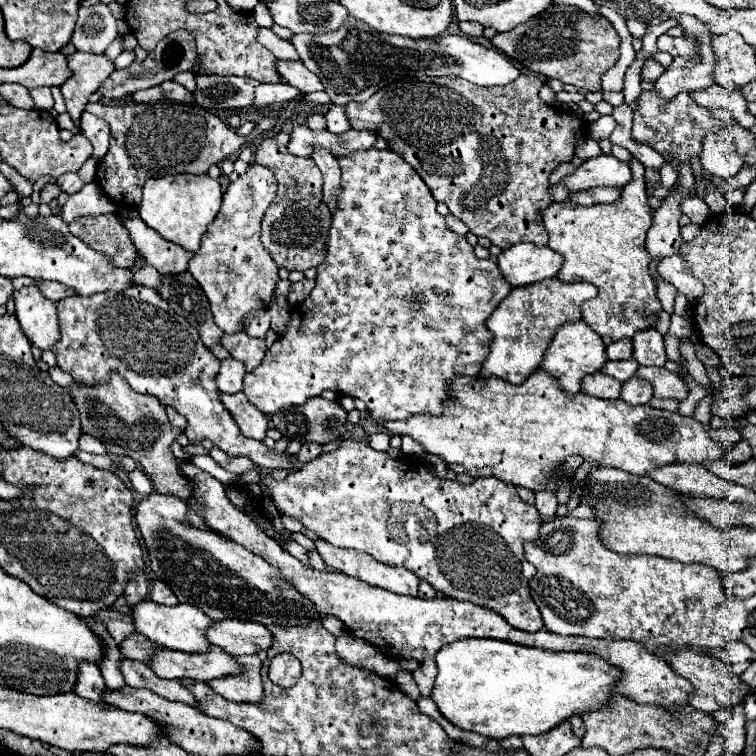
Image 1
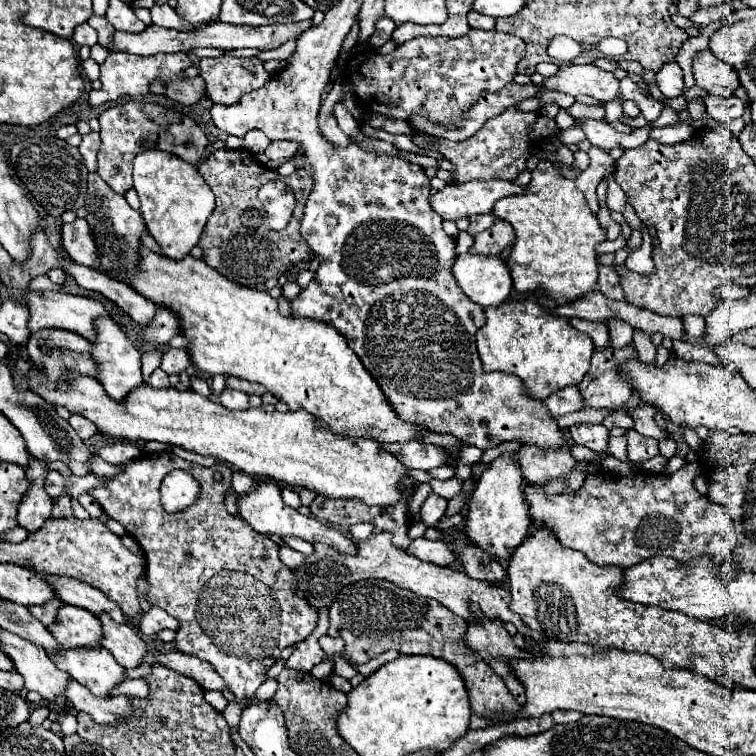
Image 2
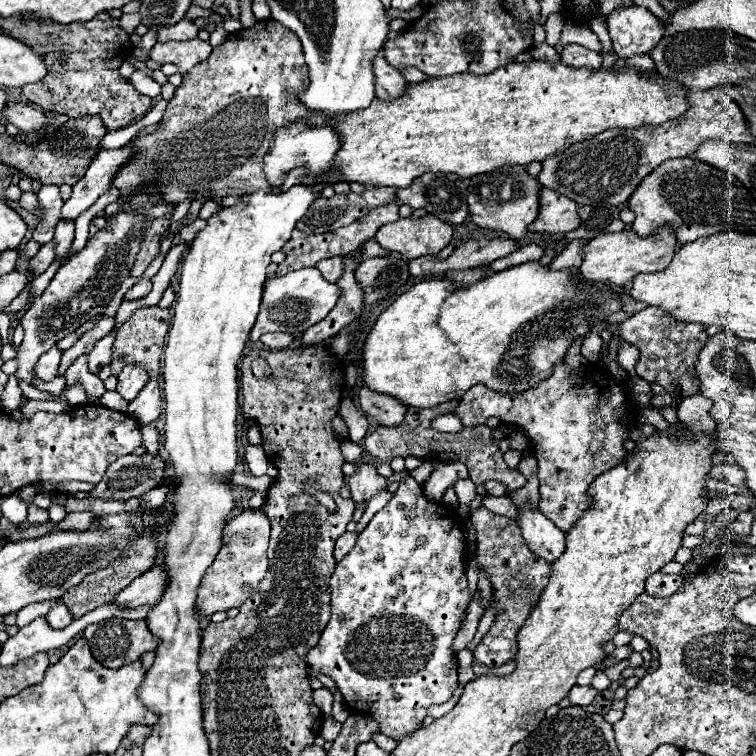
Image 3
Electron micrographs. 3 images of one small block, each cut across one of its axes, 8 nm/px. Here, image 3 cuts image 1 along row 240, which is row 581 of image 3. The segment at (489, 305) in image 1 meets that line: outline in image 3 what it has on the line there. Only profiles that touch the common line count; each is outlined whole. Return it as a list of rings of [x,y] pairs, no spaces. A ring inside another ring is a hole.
[[[406,476],[398,482],[398,492],[386,508],[376,512],[366,530],[358,534],[356,546],[336,564],[330,578],[332,616],[320,642],[306,656],[308,664],[312,670],[330,676],[348,706],[376,718],[380,732],[390,738],[414,732],[426,718],[428,708],[446,702],[458,688],[452,642],[470,604],[466,560],[468,552],[458,512],[442,502],[428,500],[422,486]]]

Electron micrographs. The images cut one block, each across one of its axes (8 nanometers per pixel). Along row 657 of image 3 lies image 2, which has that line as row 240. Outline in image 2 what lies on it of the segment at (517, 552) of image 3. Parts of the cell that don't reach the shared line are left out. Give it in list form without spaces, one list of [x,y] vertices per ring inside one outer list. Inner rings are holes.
[[[494,216],[494,224],[488,230],[474,236],[470,254],[496,254],[498,256],[502,250],[510,248],[514,240],[516,240],[514,228]]]

